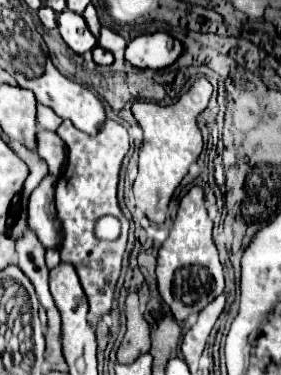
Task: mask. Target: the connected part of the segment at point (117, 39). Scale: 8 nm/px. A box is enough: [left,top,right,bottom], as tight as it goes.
[99,28,127,54]

